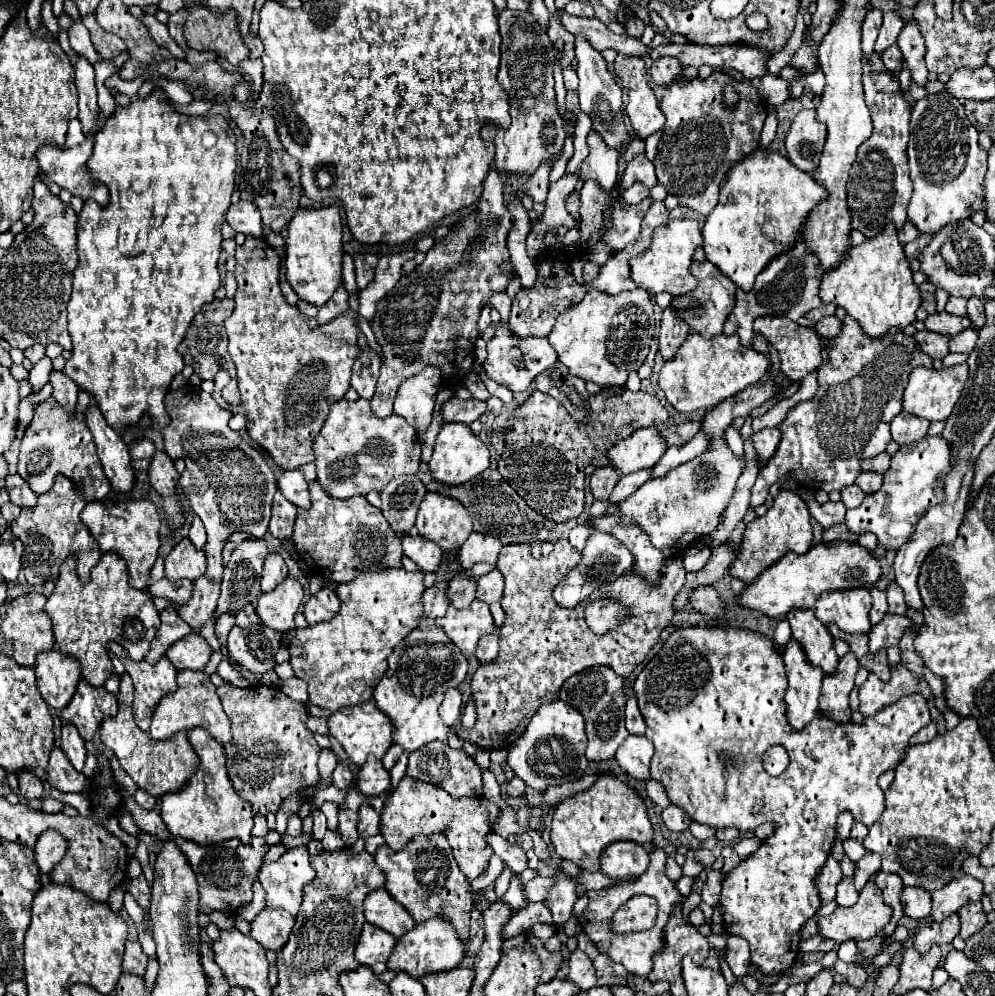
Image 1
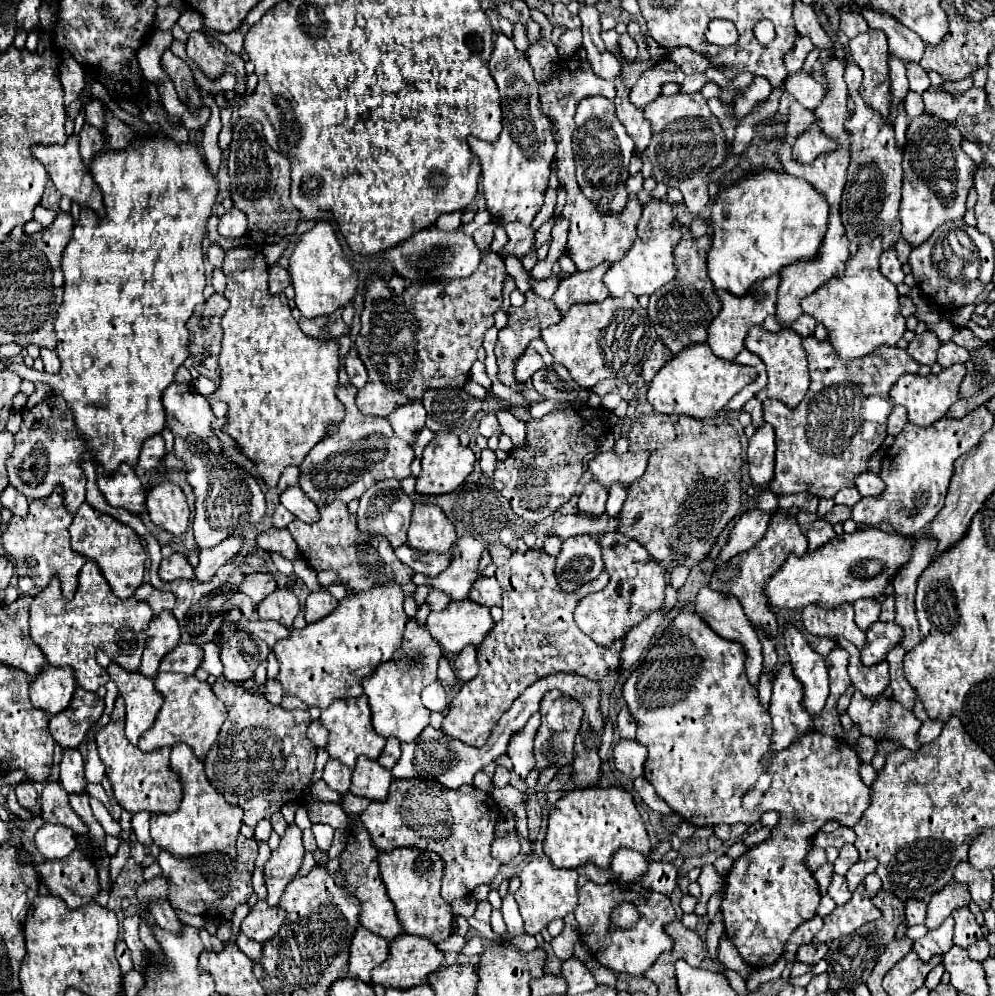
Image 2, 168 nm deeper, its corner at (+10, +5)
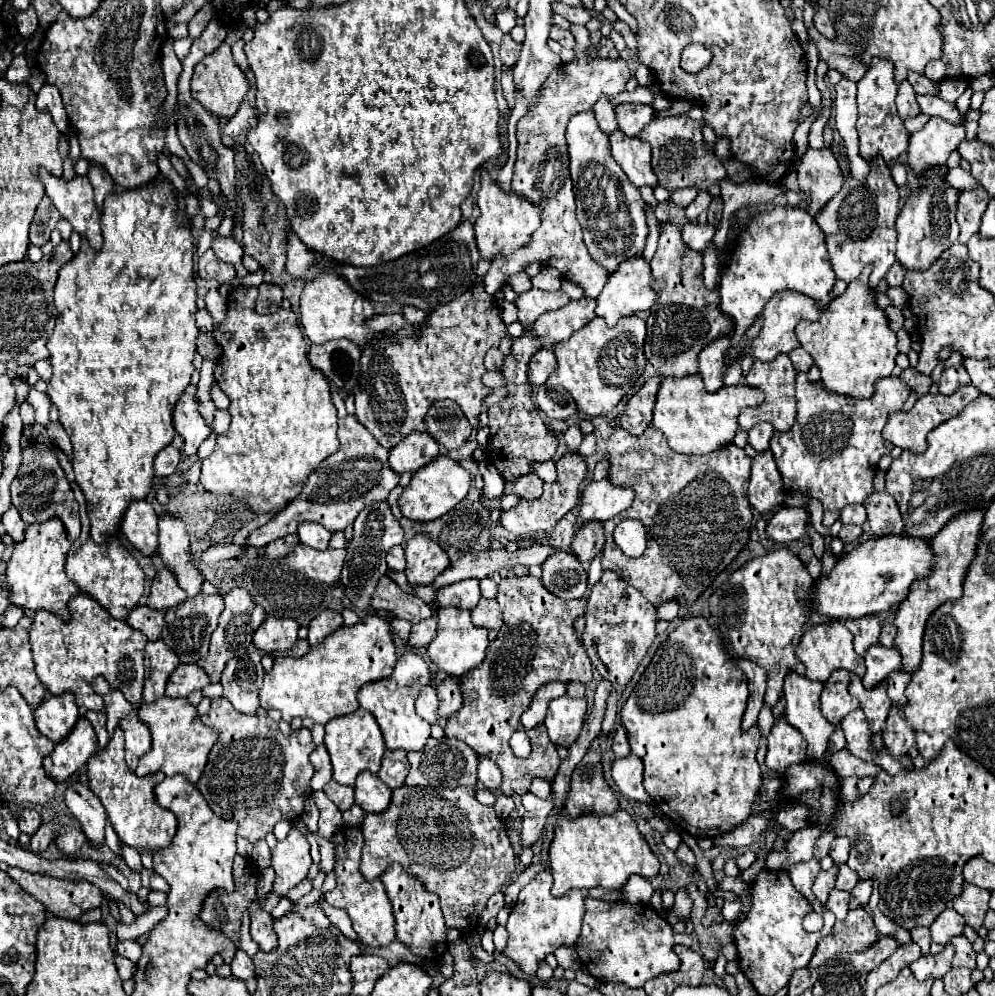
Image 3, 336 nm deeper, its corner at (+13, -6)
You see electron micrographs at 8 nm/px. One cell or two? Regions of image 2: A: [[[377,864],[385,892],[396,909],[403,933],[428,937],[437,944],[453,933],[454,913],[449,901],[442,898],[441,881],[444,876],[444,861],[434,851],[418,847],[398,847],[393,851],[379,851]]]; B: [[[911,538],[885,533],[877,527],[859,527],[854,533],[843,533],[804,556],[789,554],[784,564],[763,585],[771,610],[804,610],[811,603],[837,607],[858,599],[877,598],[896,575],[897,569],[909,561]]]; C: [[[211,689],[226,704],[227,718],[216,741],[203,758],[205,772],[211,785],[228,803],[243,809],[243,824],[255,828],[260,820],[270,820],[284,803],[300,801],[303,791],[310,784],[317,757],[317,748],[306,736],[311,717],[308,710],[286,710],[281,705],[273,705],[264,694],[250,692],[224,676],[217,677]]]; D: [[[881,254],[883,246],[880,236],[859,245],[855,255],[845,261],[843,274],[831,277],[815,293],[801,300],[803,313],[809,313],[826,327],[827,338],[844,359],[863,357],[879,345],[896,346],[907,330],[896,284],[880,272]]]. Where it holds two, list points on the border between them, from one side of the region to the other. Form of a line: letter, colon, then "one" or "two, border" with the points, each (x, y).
A: one
B: one
C: one
D: one

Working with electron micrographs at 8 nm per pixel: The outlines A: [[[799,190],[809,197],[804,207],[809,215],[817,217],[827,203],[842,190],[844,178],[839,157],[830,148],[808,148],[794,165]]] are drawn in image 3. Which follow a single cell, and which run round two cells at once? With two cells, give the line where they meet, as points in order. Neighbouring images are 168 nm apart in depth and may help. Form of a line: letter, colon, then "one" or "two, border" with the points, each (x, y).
A: one

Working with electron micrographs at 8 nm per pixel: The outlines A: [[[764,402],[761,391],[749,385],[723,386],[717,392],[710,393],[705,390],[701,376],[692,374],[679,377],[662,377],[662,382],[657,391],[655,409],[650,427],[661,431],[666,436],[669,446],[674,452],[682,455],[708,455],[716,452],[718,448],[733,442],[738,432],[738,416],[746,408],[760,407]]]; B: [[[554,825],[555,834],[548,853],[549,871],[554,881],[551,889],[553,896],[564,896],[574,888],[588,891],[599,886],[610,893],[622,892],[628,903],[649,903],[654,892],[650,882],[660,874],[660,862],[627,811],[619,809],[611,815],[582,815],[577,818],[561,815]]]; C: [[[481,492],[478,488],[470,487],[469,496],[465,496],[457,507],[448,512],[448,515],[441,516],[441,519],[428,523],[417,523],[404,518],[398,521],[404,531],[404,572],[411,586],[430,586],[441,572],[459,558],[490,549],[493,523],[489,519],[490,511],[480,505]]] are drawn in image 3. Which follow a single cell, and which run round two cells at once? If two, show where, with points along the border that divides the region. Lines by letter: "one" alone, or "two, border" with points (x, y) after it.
A: one
B: two, border (650, 881), (641, 875), (634, 874), (622, 887), (621, 891)
C: two, border (405, 544), (413, 535), (423, 533), (442, 549), (451, 563)

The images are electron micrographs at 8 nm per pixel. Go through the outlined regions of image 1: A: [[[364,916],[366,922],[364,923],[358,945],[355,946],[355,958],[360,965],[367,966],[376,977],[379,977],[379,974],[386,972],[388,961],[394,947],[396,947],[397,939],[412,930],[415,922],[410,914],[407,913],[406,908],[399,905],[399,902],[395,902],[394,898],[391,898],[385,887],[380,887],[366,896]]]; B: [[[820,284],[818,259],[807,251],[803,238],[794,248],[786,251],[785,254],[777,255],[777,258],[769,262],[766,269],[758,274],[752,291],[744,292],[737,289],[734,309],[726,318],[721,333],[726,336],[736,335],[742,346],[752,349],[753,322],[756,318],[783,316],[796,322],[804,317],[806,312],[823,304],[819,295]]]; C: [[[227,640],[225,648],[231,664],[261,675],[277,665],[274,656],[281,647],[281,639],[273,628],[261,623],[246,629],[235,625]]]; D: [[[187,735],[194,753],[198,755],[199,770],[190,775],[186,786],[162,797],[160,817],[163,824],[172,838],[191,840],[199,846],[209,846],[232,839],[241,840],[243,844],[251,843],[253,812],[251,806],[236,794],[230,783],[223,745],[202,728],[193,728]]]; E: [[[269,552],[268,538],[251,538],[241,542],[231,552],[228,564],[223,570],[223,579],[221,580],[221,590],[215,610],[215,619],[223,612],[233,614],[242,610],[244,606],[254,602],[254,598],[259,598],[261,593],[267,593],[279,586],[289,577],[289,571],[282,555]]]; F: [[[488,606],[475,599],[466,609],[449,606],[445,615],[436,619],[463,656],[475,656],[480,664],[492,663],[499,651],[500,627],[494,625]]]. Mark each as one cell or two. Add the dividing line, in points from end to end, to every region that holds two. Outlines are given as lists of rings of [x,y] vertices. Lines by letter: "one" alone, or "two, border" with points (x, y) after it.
A: two, border (366, 922), (381, 927), (396, 939)
B: one
C: one
D: one
E: two, border (268, 554), (263, 561), (262, 571), (258, 579), (261, 592)
F: two, border (496, 628), (485, 634), (477, 642), (473, 655)

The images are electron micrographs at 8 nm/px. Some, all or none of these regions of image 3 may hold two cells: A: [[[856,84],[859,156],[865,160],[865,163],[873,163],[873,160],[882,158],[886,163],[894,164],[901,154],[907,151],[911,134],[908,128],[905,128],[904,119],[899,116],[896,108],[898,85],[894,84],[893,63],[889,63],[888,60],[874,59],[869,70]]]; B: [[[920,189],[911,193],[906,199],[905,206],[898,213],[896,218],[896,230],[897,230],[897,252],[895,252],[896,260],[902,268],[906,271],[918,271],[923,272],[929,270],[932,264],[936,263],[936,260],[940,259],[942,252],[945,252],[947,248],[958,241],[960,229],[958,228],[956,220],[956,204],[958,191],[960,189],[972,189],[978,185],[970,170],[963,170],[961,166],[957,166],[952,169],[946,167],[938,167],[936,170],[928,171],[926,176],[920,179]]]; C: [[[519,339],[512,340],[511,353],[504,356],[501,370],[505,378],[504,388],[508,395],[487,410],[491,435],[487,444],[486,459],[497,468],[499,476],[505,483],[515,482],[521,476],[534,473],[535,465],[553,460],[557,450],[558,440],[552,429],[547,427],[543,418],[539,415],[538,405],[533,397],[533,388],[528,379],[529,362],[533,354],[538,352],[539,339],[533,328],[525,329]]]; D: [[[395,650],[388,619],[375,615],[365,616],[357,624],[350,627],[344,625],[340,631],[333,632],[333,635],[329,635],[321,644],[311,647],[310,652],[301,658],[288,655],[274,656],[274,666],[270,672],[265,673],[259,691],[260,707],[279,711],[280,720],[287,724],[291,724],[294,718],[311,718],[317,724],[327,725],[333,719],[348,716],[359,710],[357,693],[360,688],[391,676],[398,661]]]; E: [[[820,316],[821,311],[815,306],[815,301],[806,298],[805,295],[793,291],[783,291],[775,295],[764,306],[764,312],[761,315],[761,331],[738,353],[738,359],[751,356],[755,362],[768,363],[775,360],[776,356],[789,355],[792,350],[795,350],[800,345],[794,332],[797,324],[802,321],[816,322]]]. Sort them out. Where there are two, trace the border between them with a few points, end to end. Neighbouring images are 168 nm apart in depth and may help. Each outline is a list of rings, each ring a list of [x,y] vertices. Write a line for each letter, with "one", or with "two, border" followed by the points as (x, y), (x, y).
A: one
B: two, border (948, 169), (942, 175), (943, 180), (958, 190)
C: one
D: one
E: one

